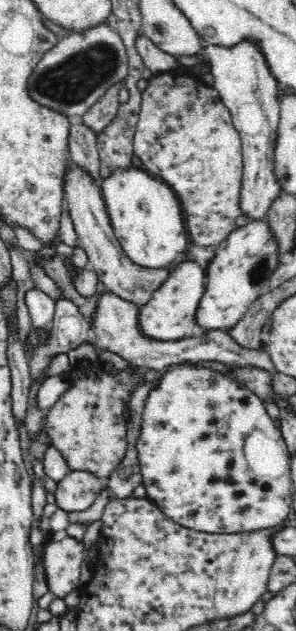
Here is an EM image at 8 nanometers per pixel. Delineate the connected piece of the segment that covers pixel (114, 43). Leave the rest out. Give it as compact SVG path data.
M102 22L88 30L59 38L28 78L28 95L42 107L66 117L82 117L110 88L123 84L130 74L128 64L127 48L120 35L110 23Z

